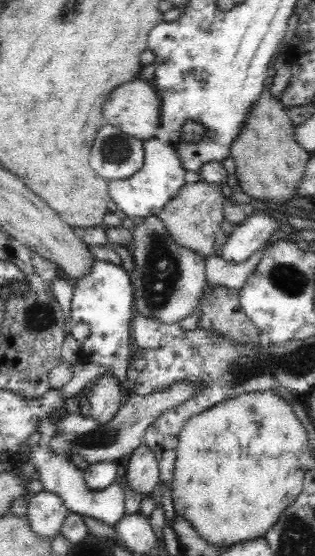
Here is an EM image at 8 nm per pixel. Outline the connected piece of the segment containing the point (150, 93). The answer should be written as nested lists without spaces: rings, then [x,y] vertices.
[[[141,78],[120,84],[113,92],[109,93],[102,107],[105,122],[142,141],[153,139],[159,135],[160,114],[161,99],[158,97],[158,93],[150,82]]]

